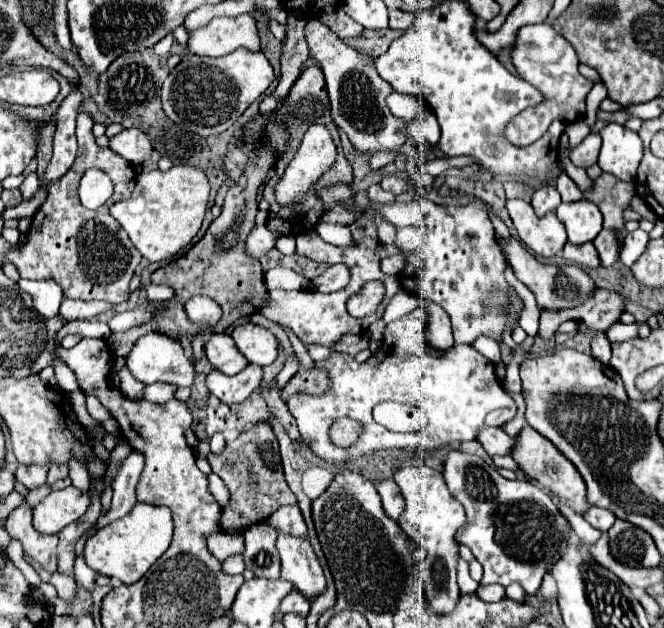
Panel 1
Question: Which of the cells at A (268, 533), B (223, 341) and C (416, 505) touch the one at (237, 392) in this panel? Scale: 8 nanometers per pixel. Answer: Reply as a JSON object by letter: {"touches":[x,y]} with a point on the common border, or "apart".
{"A":"apart","B":{"touches":[229,375]},"C":"apart"}

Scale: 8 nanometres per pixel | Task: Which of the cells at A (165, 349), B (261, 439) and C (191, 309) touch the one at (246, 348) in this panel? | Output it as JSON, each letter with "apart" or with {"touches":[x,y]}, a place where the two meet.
{"A":"apart","B":"apart","C":"apart"}

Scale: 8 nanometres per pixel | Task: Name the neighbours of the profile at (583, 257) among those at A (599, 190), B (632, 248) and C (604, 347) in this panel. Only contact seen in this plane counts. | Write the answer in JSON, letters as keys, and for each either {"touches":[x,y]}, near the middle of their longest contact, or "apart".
{"A":"apart","B":"apart","C":"apart"}

